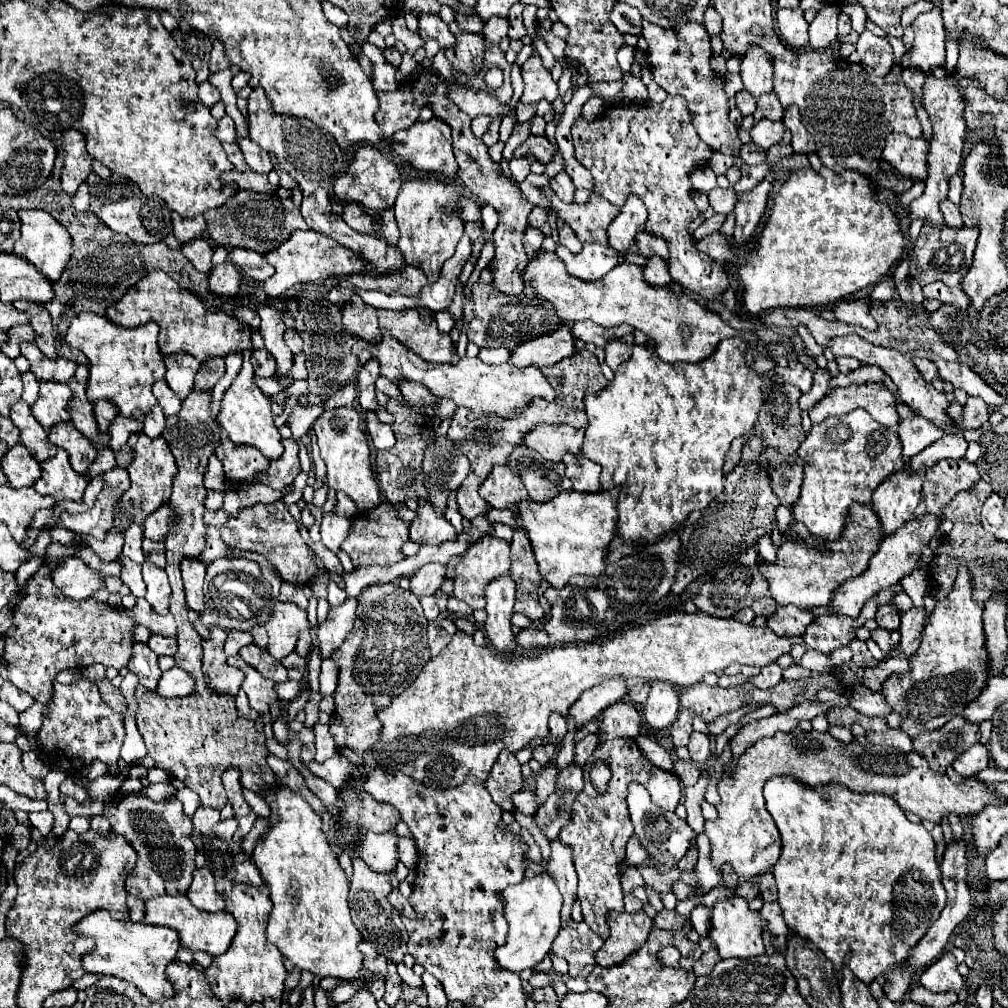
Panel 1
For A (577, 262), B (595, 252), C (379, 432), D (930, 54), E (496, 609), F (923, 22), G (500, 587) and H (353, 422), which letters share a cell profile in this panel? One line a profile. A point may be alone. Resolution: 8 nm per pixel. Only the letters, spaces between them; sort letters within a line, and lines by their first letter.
A B
C
D F
E G
H

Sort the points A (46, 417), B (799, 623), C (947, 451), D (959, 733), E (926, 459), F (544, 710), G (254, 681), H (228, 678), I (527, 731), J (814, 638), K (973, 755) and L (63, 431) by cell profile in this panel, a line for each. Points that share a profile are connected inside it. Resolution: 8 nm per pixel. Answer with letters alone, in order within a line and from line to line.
A
B
C E
D
F I
G
H
J
K
L

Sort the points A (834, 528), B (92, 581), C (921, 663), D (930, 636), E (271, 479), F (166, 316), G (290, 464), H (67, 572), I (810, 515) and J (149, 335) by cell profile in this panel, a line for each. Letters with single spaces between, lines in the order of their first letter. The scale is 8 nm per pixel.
A I
B H
C D
E G
F
J

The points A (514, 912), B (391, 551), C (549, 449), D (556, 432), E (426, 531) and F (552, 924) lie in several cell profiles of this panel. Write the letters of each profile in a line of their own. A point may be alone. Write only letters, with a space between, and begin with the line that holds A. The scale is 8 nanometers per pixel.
A F
B
C D
E

